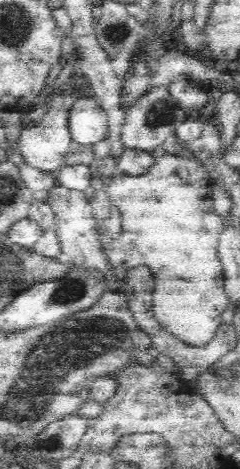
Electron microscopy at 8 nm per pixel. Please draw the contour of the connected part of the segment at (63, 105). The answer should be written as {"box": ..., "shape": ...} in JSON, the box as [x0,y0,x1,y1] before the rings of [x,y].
{"box":[17,96,77,174],"shape":[[[72,96],[51,99],[52,104],[45,117],[36,122],[36,126],[22,129],[17,144],[27,164],[30,164],[33,168],[38,168],[43,173],[54,174],[66,165],[65,156],[72,143],[69,132],[69,110],[71,110],[73,104],[77,104],[76,100],[77,98],[72,98]]]}

